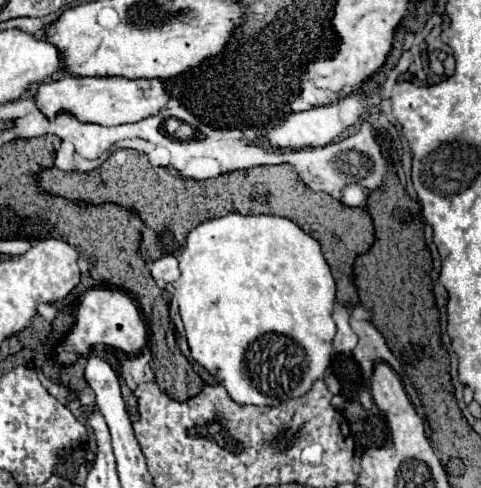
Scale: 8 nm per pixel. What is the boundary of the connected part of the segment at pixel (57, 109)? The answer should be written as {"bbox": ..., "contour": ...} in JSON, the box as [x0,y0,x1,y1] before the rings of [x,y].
{"bbox":[32,75,168,125],"contour":[[[64,75],[58,81],[42,83],[40,89],[32,95],[36,107],[48,117],[54,119],[60,113],[68,113],[84,123],[96,125],[122,125],[134,123],[148,115],[156,115],[164,103],[168,103],[168,93],[164,91],[162,81],[158,79],[122,79],[122,77],[74,77]]]}

